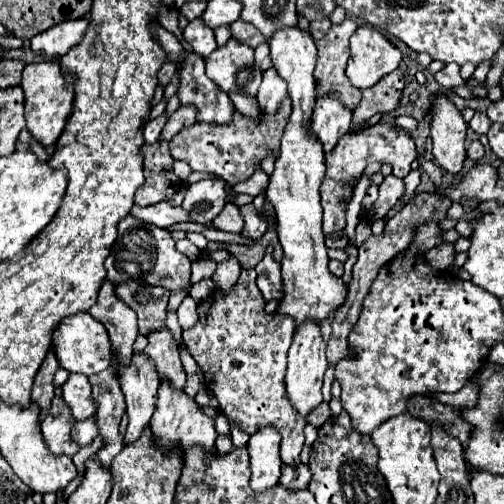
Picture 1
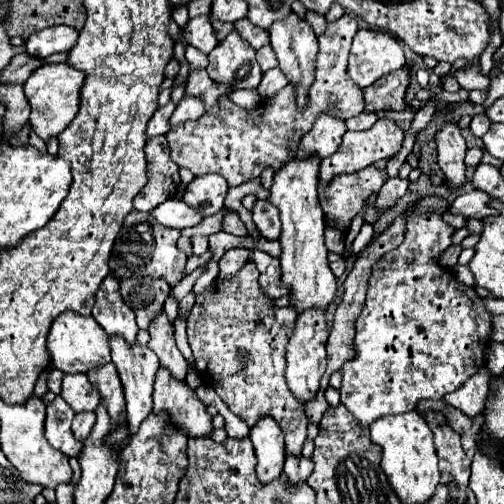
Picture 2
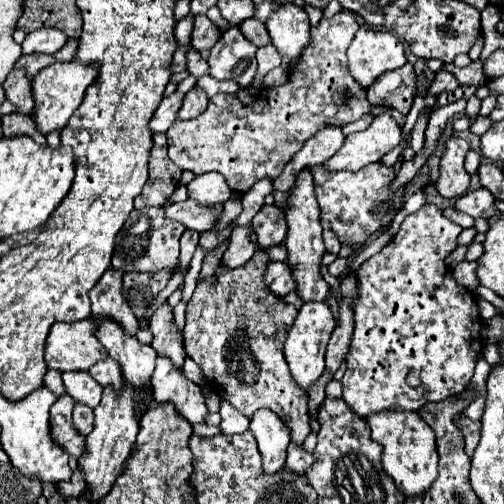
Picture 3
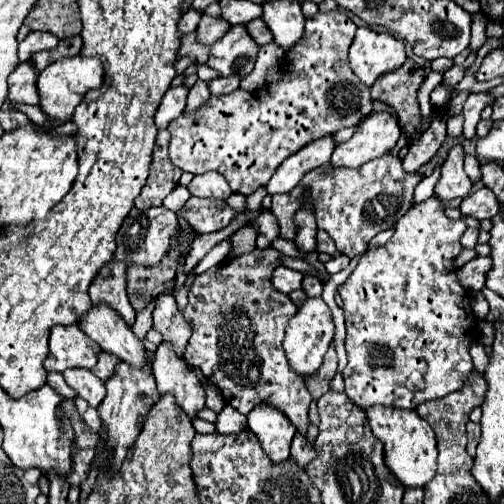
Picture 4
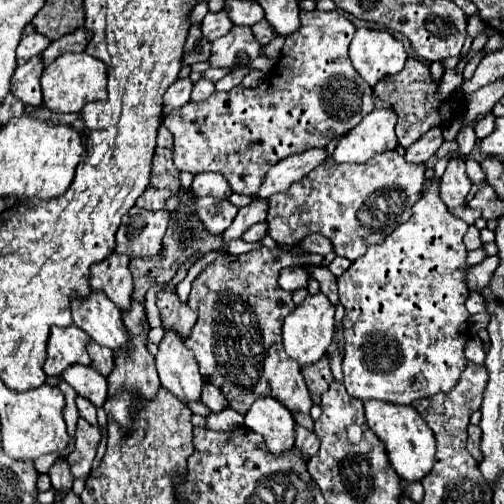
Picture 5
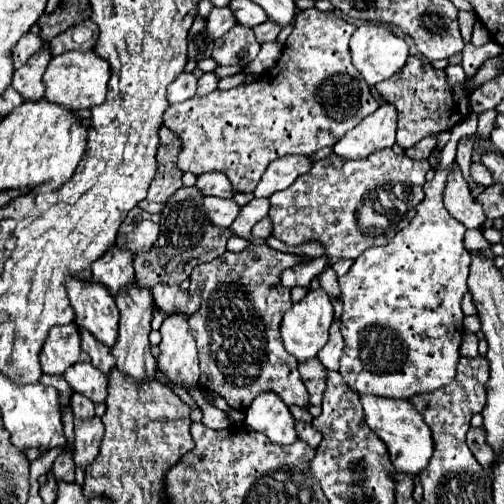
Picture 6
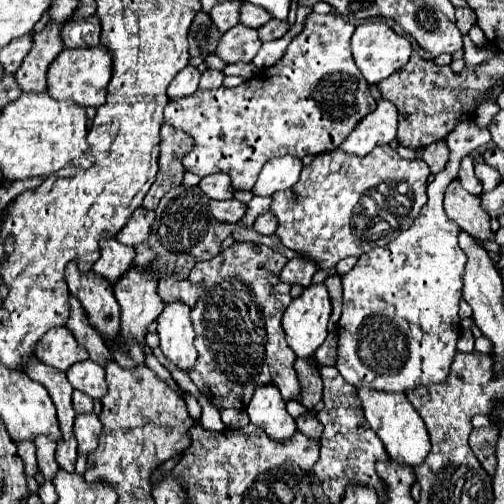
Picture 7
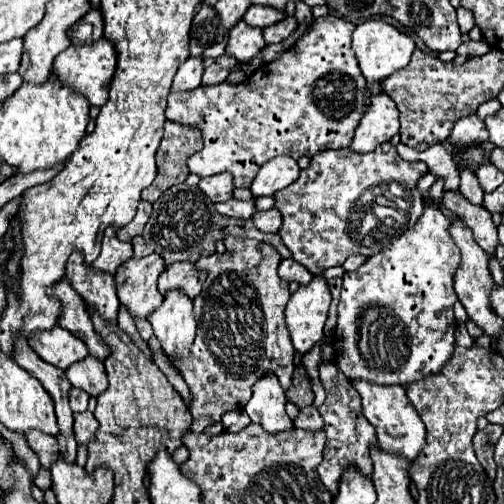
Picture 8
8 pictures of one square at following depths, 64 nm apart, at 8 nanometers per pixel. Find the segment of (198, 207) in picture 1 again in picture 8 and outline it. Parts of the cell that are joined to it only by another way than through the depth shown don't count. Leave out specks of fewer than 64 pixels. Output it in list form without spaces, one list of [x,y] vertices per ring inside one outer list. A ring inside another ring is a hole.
[[[228,172],[210,176],[210,178],[202,178],[198,186],[214,202],[226,202],[226,200],[230,200],[232,198],[232,190],[234,190],[232,176]]]

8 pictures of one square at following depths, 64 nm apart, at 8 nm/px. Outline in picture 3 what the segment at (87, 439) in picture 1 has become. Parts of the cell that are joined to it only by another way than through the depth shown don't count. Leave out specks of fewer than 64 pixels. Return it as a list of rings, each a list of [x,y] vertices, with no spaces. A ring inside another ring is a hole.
[[[76,404],[74,406],[74,426],[82,436],[88,436],[88,432],[92,432],[94,428],[94,410],[84,404]]]

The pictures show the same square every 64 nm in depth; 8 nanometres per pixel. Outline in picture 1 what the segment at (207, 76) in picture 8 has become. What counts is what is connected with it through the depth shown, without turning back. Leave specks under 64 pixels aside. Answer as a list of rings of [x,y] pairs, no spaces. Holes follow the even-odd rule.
[[[178,108],[178,112],[174,112],[170,118],[168,118],[168,122],[166,122],[166,126],[164,126],[164,130],[162,130],[162,134],[160,134],[160,140],[164,142],[164,140],[170,140],[176,132],[180,132],[182,128],[186,128],[186,126],[192,126],[194,124],[194,118],[196,118],[196,108]]]

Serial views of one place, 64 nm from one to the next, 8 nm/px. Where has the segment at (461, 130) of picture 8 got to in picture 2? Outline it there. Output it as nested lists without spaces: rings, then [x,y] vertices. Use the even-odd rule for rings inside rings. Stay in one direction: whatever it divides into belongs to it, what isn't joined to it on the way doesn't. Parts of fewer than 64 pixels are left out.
[[[438,214],[414,216],[406,224],[404,242],[372,270],[366,304],[356,320],[356,358],[340,368],[340,402],[362,426],[370,426],[388,414],[410,412],[422,398],[440,400],[444,394],[458,390],[484,366],[484,348],[488,348],[492,334],[492,312],[486,310],[484,298],[478,296],[474,286],[460,284],[452,270],[438,266],[438,256],[450,246],[452,232],[454,228]]]

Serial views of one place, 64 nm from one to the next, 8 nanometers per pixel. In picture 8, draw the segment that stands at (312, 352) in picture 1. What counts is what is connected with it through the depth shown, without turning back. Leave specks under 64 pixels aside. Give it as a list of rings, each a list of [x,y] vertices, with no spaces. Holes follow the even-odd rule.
[[[314,278],[292,294],[284,314],[292,346],[298,354],[310,352],[324,338],[324,322],[328,318],[330,302],[328,282],[322,278]]]

